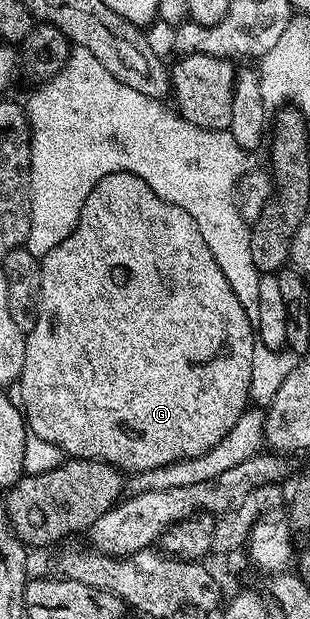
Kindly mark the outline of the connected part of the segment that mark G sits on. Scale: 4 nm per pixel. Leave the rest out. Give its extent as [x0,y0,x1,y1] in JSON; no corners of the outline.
[16,172,256,474]

